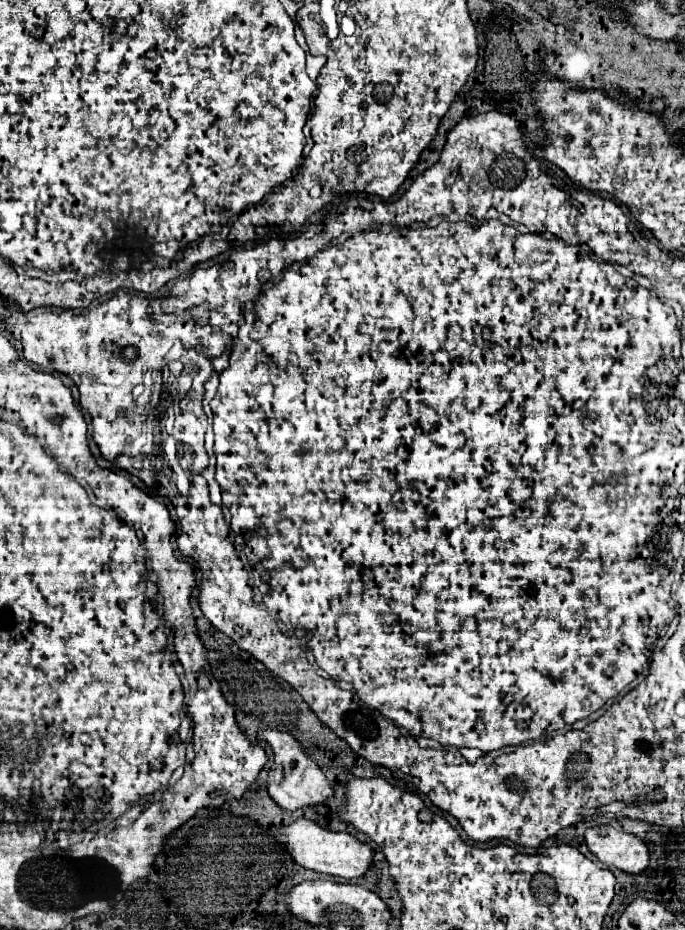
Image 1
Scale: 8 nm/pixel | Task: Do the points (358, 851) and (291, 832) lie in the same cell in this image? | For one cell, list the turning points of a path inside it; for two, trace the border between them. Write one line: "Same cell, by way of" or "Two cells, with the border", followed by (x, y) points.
Same cell, by way of (311, 843)

